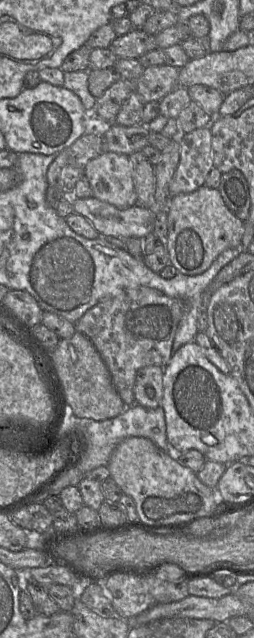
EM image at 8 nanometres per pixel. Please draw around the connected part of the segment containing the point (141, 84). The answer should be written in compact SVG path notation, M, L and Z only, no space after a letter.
M169 65L147 67L134 83L143 103L160 101L178 85L179 69Z

